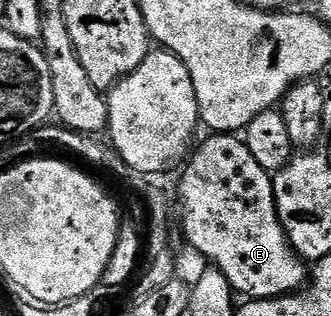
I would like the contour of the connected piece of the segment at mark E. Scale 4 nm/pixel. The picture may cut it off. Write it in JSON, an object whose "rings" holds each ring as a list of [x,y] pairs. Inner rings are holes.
{"rings":[[[213,134],[195,150],[181,178],[181,226],[186,240],[209,261],[206,263],[221,270],[228,281],[233,278],[230,284],[234,291],[238,295],[246,294],[246,299],[282,298],[285,294],[297,293],[306,285],[307,263],[293,250],[285,235],[270,171],[264,170],[259,160],[251,156],[248,145],[240,137],[231,134]]]}

